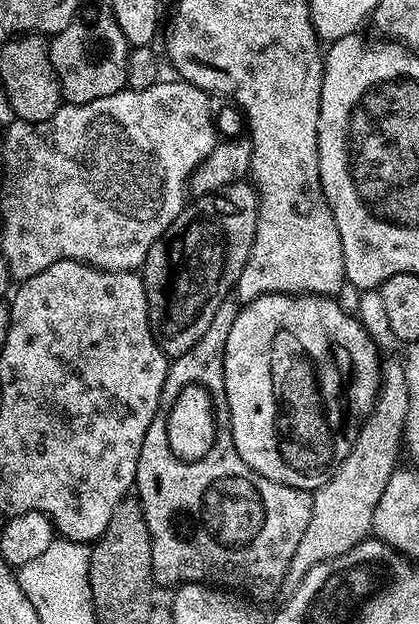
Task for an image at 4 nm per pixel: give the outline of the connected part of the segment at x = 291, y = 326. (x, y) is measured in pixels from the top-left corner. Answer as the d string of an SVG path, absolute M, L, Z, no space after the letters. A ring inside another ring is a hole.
M263 294L254 301L241 305L238 316L234 320L234 328L230 328L230 336L226 339L226 352L224 353L224 383L226 384L226 400L230 408L230 424L234 436L234 448L254 472L266 476L275 482L281 482L287 486L296 486L300 490L315 492L319 486L326 484L326 480L332 478L335 472L346 460L346 456L352 447L352 439L359 432L360 427L372 405L376 402L376 396L380 393L380 372L382 369L382 357L376 351L376 342L368 335L368 330L352 314L347 314L336 303L337 299L322 294Z

